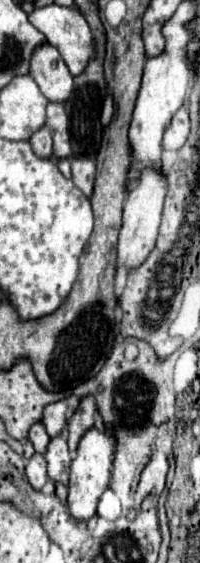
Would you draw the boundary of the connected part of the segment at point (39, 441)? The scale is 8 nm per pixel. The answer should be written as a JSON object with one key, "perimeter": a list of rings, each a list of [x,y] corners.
{"perimeter":[[[41,422],[33,424],[33,428],[29,430],[29,442],[35,446],[35,452],[41,452],[41,454],[45,452],[47,442],[49,442],[49,436],[47,436],[45,428],[41,426]]]}

